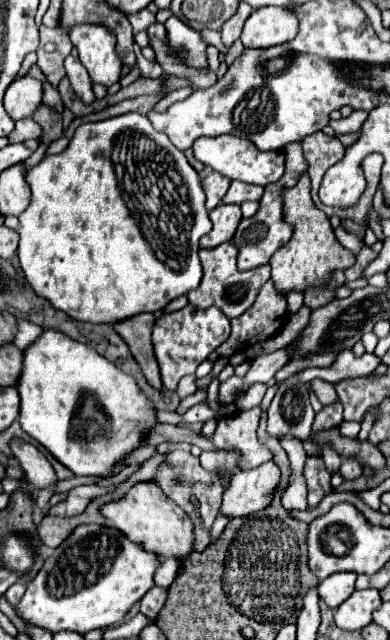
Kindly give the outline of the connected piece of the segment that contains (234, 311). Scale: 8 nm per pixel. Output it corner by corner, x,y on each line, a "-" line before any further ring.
225,242
213,250
199,250
199,258
201,258
201,266
203,266
203,280
197,290
187,294
187,300
191,306
197,306
197,308
217,306
227,318
241,316
253,304
253,298
257,298
261,284
265,284
265,280
271,278
269,264
255,268
255,270
247,270
247,272
237,270
237,262
235,262
237,248
231,242

